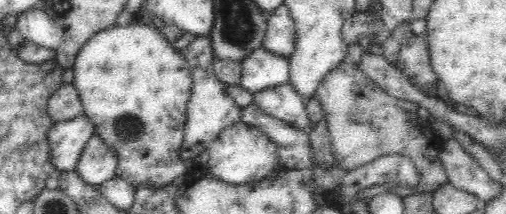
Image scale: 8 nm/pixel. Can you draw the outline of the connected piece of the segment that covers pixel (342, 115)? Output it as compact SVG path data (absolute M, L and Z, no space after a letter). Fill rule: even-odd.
M348 61L339 63L326 77L314 96L327 118L330 145L339 168L351 170L377 157L396 154L409 157L417 165L415 169L420 178L418 185L409 188L409 195L417 192L432 194L448 183L443 163L439 161L439 150L445 140L435 134L429 120L419 118L417 104L385 93Z

